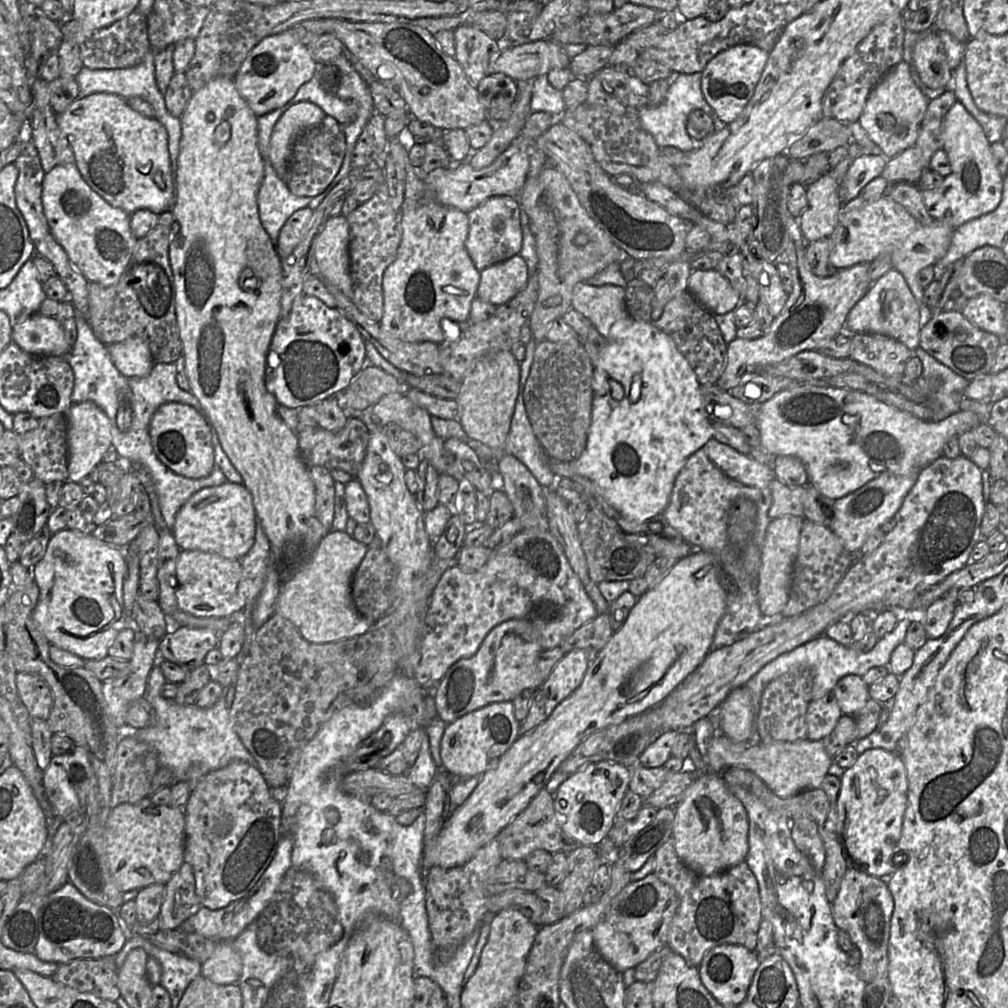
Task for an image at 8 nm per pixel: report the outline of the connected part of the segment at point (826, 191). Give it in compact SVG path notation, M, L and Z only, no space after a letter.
M846 157L806 187L807 205L798 218L806 242L830 237L835 230L843 204L838 196L838 186L852 161L851 157Z

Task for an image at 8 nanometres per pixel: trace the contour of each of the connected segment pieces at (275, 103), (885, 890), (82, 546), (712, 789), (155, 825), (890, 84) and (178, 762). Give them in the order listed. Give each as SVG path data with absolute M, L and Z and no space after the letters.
M284 31L264 38L245 58L234 76L236 88L253 113L259 117L287 104L298 89L313 78L316 61L306 45Z
M848 868L832 905L832 917L838 930L850 936L861 954L858 974L864 982L887 976L888 943L894 901L886 879L880 879L854 868Z
M64 529L51 535L44 557L32 569L39 588L34 620L50 644L84 660L105 658L112 640L126 627L124 574L123 551L96 539L90 531Z
M697 773L675 805L672 836L676 854L684 865L699 875L711 876L743 862L749 850L748 830L745 807L719 773Z
M150 797L134 804L121 803L108 815L104 840L108 868L122 892L155 883L166 884L184 862L184 810L170 805L155 805Z
M901 61L890 69L871 90L858 122L880 148L882 156L892 158L915 145L929 100L915 85L910 65Z
M158 664L151 669L144 697L154 709L153 723L140 729L125 729L133 731L133 735L141 741L151 744L158 753L160 767L168 768L176 781L187 781L199 779L210 771L218 770L228 765L233 760L240 760L258 768L258 764L250 752L246 749L241 739L234 730L233 721L230 715L230 708L226 702L226 690L224 690L216 703L208 708L201 708L196 704L179 705L173 699L166 699L162 696L163 685L167 682Z

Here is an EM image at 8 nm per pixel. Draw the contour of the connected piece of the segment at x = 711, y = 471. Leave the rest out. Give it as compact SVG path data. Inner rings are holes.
M711 438L705 445L703 445L700 449L698 449L688 458L687 462L680 470L674 483L670 501L662 514L665 517L665 519L669 522L669 524L674 529L676 529L682 535L682 537L687 542L689 542L693 547L699 550L713 553L720 562L720 584L725 590L726 607L722 617L720 618L717 624L713 641L710 646L710 651L714 651L720 647L730 645L746 637L747 635L754 633L755 630L758 629L760 618L764 615L761 612L760 607L758 605L757 586L758 586L759 570L761 564L762 545L764 542L767 526L771 520L768 515L769 508L772 504L770 483L775 478L775 473L773 470L774 458L772 457L771 457L771 462L772 466L759 463L750 455L744 455L738 452L737 450L733 449L732 447L719 442L715 438Z

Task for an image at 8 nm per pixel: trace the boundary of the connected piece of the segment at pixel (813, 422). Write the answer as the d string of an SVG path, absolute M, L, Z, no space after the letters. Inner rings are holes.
M801 385L777 393L762 403L761 412L756 419L762 448L772 456L800 458L806 466L809 482L833 500L856 491L882 474L904 476L922 470L942 455L943 447L950 438L974 430L979 424L979 417L972 411L959 411L940 421L921 420L864 391L814 385Z

